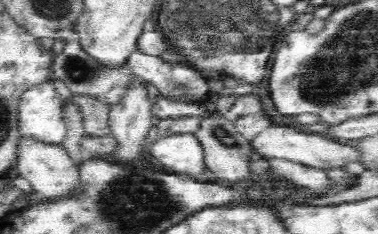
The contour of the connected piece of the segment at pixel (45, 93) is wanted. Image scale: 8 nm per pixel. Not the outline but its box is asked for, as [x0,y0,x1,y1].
[17,78,68,145]

